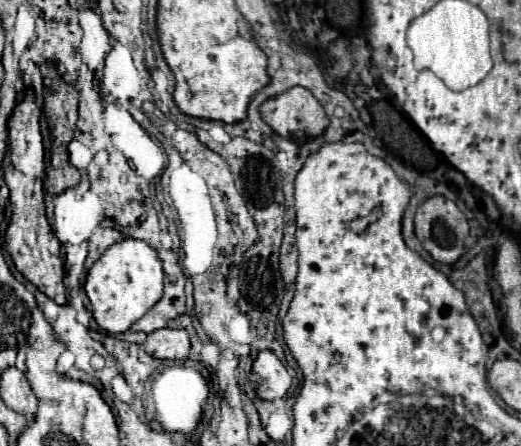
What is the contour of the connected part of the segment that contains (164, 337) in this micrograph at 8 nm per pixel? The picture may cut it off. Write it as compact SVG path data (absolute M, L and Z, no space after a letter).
M157 329L147 335L143 349L157 359L185 361L189 357L191 341L185 329Z

